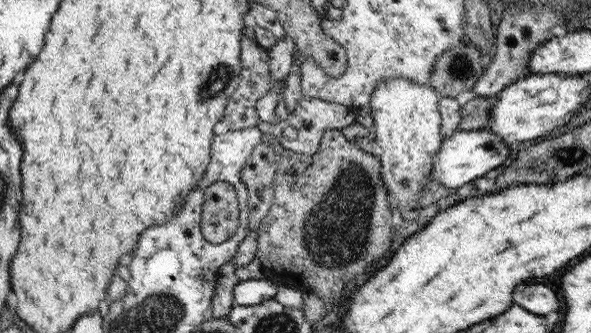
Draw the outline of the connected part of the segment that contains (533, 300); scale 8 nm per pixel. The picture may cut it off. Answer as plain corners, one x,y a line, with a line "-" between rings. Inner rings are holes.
520,285
514,289
512,295
516,305
536,315
548,315
560,309
558,295
546,285
524,285
524,287

